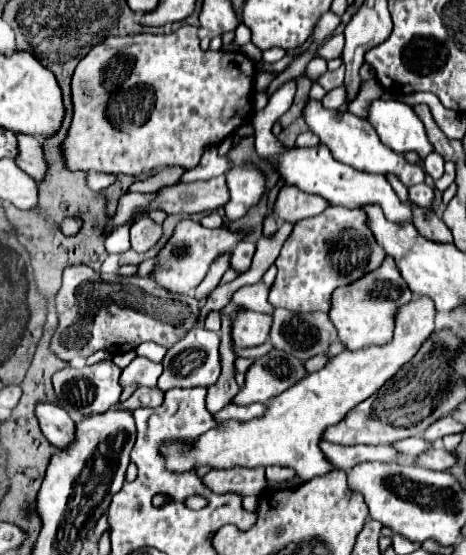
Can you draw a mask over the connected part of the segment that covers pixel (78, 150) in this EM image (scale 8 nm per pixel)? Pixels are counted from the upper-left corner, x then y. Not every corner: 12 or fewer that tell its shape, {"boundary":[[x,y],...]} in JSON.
{"boundary":[[194,26],[110,36],[72,76],[68,170],[194,168],[254,64]]}

